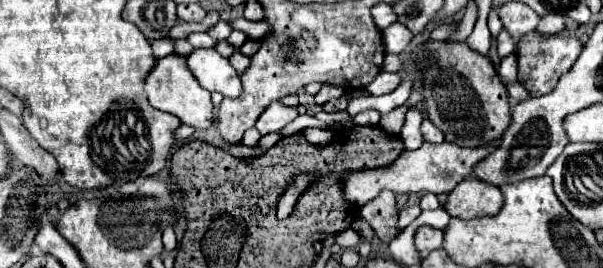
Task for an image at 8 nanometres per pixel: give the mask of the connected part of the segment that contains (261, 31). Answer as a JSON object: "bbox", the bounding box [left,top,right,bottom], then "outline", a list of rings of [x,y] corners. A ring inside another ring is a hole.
{"bbox":[229,18,273,40],"outline":[[[239,18],[239,20],[229,22],[229,24],[231,24],[233,30],[243,30],[253,40],[261,40],[263,36],[269,36],[269,32],[273,32],[273,28],[265,20],[261,20],[261,22],[249,22],[245,18]]]}

